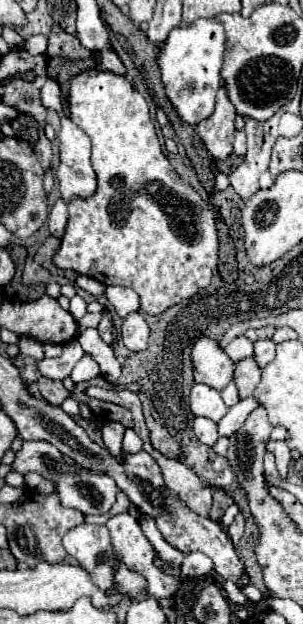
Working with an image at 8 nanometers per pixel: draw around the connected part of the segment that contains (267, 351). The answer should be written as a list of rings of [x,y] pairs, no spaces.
[[[257,340],[255,342],[255,360],[261,368],[265,368],[265,364],[269,364],[275,356],[275,342],[273,340]]]

